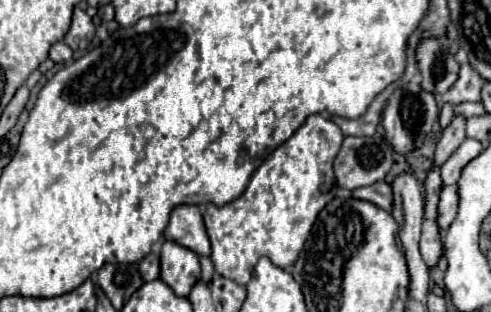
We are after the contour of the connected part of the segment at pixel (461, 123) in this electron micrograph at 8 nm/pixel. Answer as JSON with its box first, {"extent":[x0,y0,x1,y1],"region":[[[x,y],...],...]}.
{"extent":[433,115,467,165],"region":[[[455,115],[447,125],[447,129],[443,129],[435,149],[435,159],[433,159],[435,165],[443,165],[449,159],[449,155],[465,141],[465,121],[467,119],[463,115]]]}

